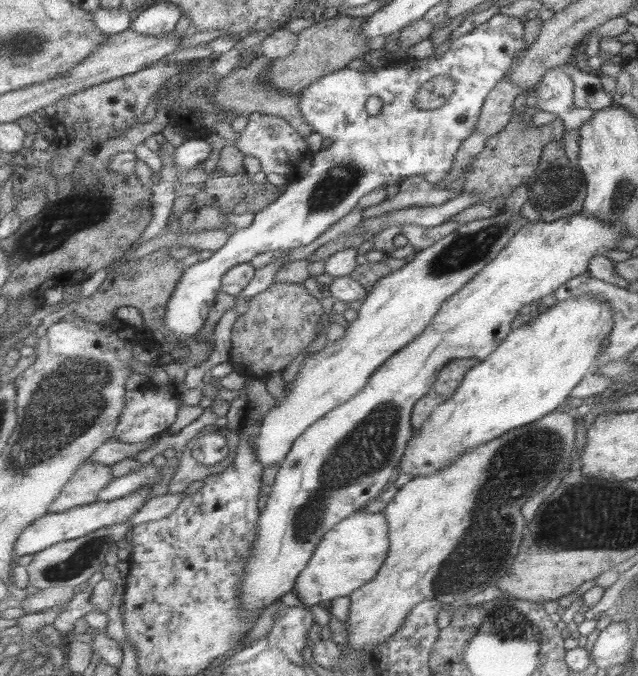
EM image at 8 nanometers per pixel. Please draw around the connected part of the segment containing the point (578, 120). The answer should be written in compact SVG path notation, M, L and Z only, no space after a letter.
M559 66L547 69L530 94L535 97L535 108L549 112L563 121L563 130L578 129L593 116L590 108L577 108L573 104L573 82Z

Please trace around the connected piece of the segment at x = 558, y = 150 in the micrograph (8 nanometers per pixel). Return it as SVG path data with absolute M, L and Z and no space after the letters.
M561 140L551 141L543 146L539 165L533 171L527 187L528 200L533 209L539 213L539 221L555 221L563 216L578 214L582 211L586 184L577 164L565 157Z

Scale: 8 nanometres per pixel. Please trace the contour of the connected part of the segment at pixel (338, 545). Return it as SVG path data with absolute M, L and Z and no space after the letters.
M359 510L330 530L319 544L307 568L299 575L296 596L306 606L350 596L377 578L391 550L391 528L383 511Z

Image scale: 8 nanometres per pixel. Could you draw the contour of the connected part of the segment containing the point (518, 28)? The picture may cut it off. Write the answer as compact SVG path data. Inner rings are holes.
M495 14L469 33L455 38L448 51L445 51L441 57L435 57L434 54L423 59L407 56L395 66L384 64L383 67L377 67L375 70L361 71L345 67L323 76L306 88L301 94L303 116L313 126L315 132L333 140L329 149L319 150L315 154L309 174L287 185L285 192L273 204L255 214L256 221L251 226L237 230L230 236L227 244L213 253L209 259L197 261L187 268L182 281L177 284L173 292L163 325L171 328L171 332L177 338L194 337L201 332L201 328L209 318L209 310L215 306L217 294L222 291L223 278L237 264L252 262L263 253L289 252L299 246L307 246L315 242L315 239L325 234L331 226L343 220L345 216L349 216L349 212L359 205L359 201L377 187L403 184L403 179L415 174L423 176L434 186L446 179L454 170L455 155L458 154L463 139L469 137L475 127L480 108L483 106L482 101L495 83L501 80L505 73L510 72L520 57L520 52L526 48L522 36L523 22L519 17ZM435 76L451 76L455 80L455 94L451 95L451 99L443 107L427 110L415 104L415 99L418 98L423 85ZM369 96L377 96L382 100L383 106L379 114L371 115L367 112L365 104Z

